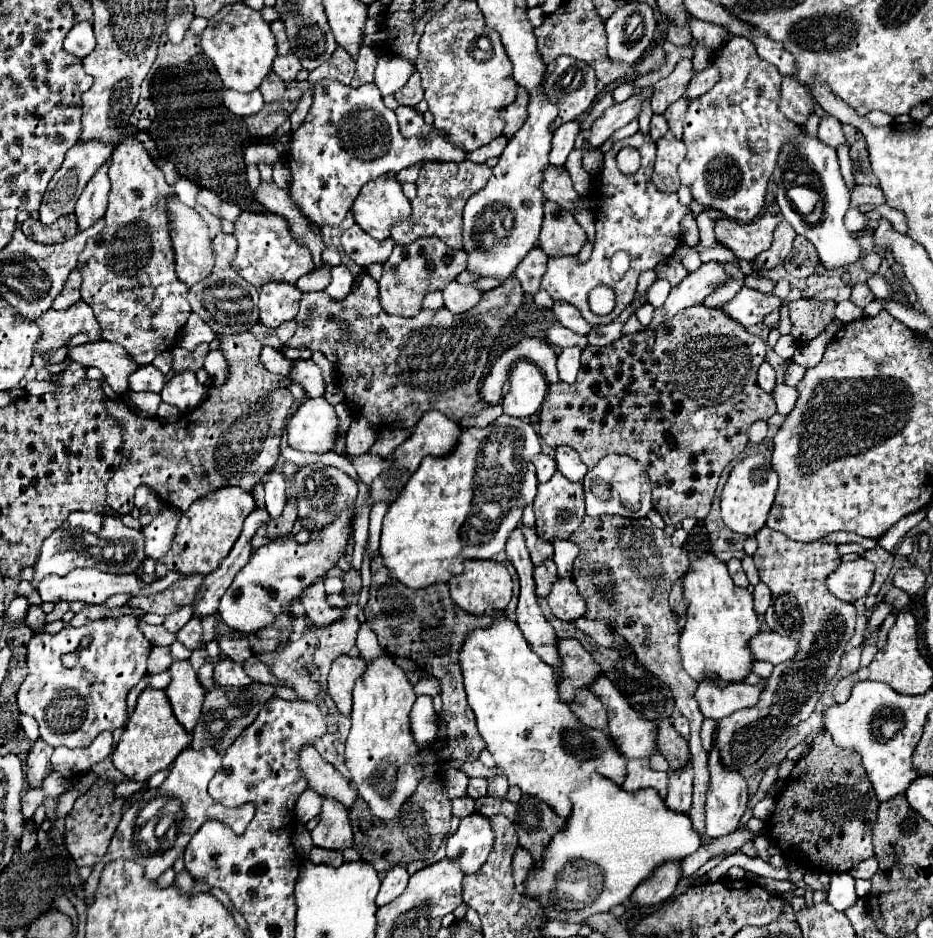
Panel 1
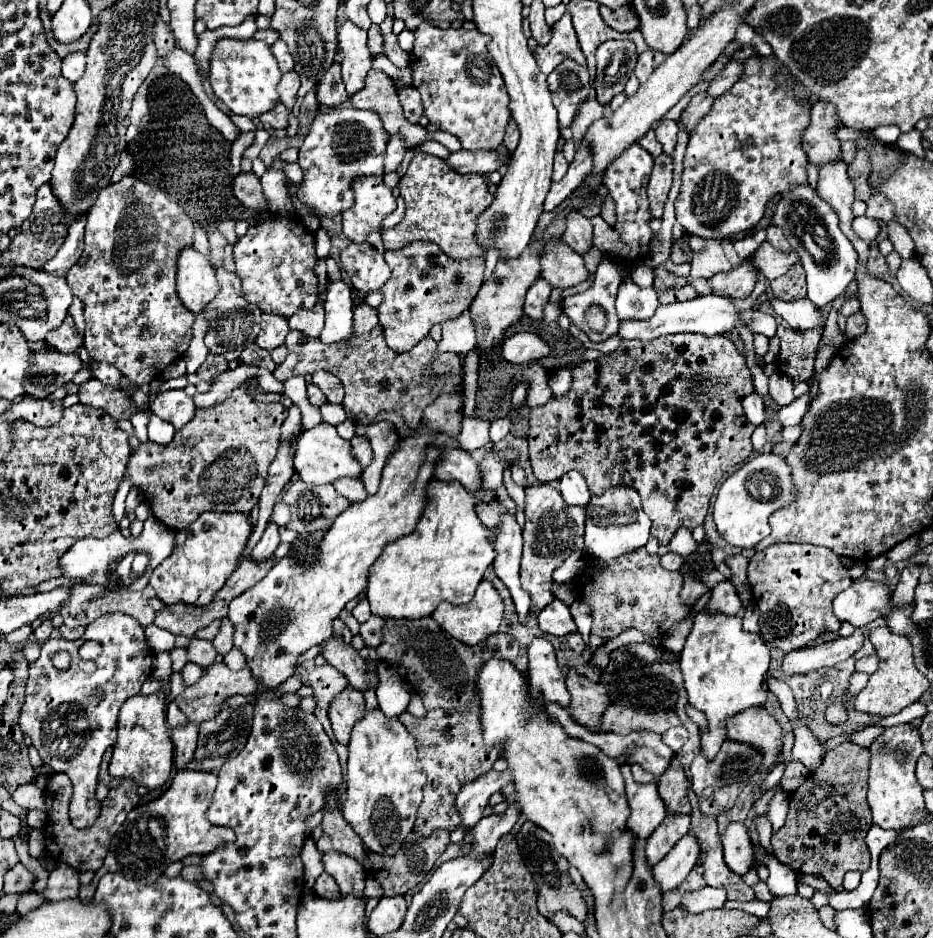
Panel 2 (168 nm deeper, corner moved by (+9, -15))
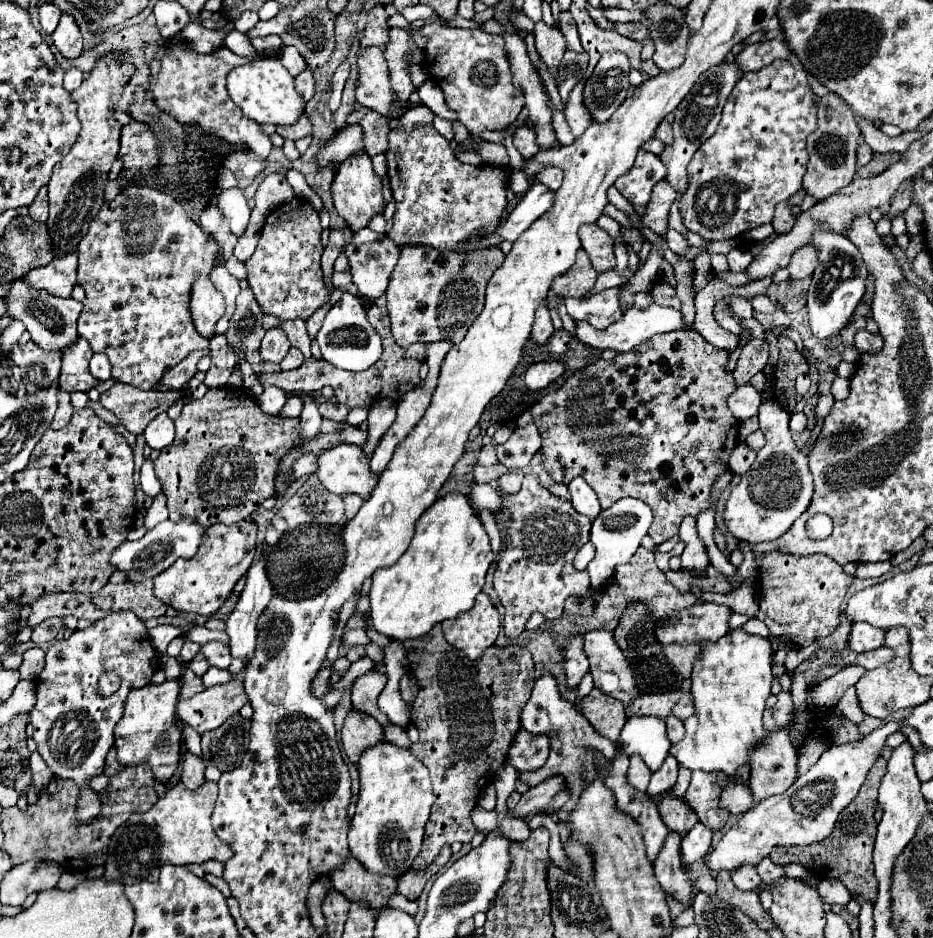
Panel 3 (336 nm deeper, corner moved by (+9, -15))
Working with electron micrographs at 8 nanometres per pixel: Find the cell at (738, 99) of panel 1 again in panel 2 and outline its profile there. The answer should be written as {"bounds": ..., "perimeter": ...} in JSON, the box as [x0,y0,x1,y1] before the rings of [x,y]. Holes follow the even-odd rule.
{"bounds":[674,56,810,240],"perimeter":[[[774,56],[766,58],[766,62],[748,58],[744,62],[738,82],[728,92],[724,92],[714,100],[712,110],[694,126],[694,132],[690,132],[684,156],[682,186],[674,202],[676,220],[688,234],[722,240],[730,234],[752,230],[764,216],[766,202],[774,194],[784,192],[794,184],[806,184],[808,156],[802,150],[800,142],[802,142],[802,130],[810,122],[810,108],[804,106],[804,98],[808,98],[810,92],[802,84],[798,84],[798,88],[792,90],[778,88],[772,80],[776,70],[784,70],[784,66]],[[794,94],[800,96],[802,100],[796,102]]]}

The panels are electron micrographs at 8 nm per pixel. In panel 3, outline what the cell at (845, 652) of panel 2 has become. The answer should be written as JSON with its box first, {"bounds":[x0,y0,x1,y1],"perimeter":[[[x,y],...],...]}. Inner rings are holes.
{"bounds":[848,622,886,654],"perimeter":[[[858,622],[852,626],[848,646],[858,654],[876,650],[876,648],[884,646],[884,636],[886,636],[886,630],[874,628],[872,624],[866,624],[866,622]]]}

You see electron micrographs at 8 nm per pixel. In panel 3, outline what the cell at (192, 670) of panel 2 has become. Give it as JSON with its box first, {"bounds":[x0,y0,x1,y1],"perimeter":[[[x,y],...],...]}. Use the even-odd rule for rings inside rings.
{"bounds":[202,668,232,686],"perimeter":[[[210,668],[204,676],[202,676],[202,682],[206,684],[206,686],[218,686],[218,684],[226,684],[226,682],[230,682],[232,678],[230,678],[232,674],[228,672],[228,670],[218,670],[218,668]]]}

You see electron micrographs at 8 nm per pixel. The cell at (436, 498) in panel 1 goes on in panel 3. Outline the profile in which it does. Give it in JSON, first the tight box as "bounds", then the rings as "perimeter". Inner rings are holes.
{"bounds":[370,492,492,640],"perimeter":[[[450,492],[428,508],[426,514],[416,522],[416,534],[402,554],[402,558],[386,568],[378,568],[372,576],[370,588],[370,618],[376,632],[392,638],[392,640],[410,640],[428,634],[438,622],[454,620],[458,614],[470,610],[474,606],[474,598],[484,586],[484,578],[488,566],[492,564],[492,548],[490,538],[480,522],[480,518],[470,508],[466,496],[458,492]]]}

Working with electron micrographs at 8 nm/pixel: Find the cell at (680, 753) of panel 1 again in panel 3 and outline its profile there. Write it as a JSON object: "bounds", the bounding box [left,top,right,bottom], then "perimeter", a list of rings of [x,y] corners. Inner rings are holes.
{"bounds":[658,792,698,836],"perimeter":[[[666,792],[666,798],[658,804],[658,810],[660,810],[660,816],[664,820],[664,824],[672,830],[672,832],[678,832],[680,836],[688,834],[692,830],[692,826],[698,822],[698,816],[696,812],[690,810],[688,804],[684,804],[682,798],[672,798],[668,796],[670,792]]]}

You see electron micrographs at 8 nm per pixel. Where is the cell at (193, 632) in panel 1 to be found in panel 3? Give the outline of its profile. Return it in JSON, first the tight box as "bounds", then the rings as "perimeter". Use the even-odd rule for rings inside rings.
{"bounds":[202,642,230,668],"perimeter":[[[208,642],[202,646],[202,654],[208,658],[208,662],[216,668],[228,668],[230,666],[230,646],[224,642]]]}

